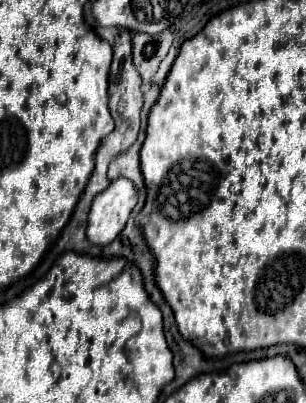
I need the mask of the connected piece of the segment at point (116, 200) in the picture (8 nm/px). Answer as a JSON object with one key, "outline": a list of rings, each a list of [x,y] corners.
{"outline":[[[127,178],[113,180],[97,198],[93,198],[87,224],[89,242],[97,246],[111,244],[125,228],[135,204],[135,186]]]}

